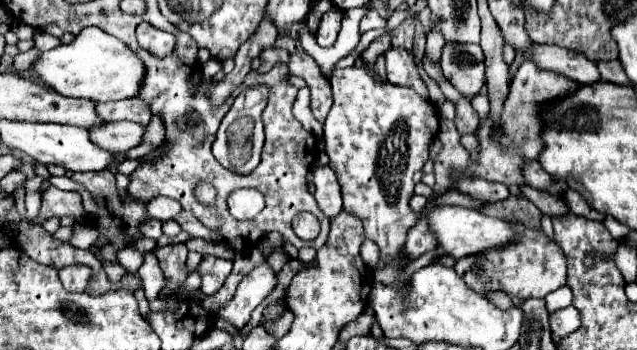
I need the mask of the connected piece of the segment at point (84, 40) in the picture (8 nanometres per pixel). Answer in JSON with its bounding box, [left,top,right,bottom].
[34,28,146,102]

